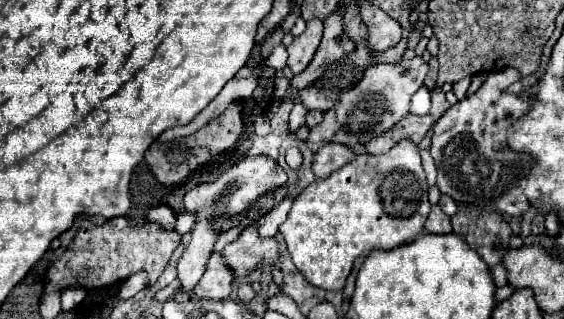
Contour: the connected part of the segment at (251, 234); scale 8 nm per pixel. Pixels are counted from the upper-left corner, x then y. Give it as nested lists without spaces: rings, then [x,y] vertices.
[[[255,220],[239,234],[235,242],[227,244],[221,254],[225,258],[225,264],[231,268],[233,278],[245,278],[263,262],[279,262],[279,240],[275,236],[263,238],[259,234],[259,220]]]

